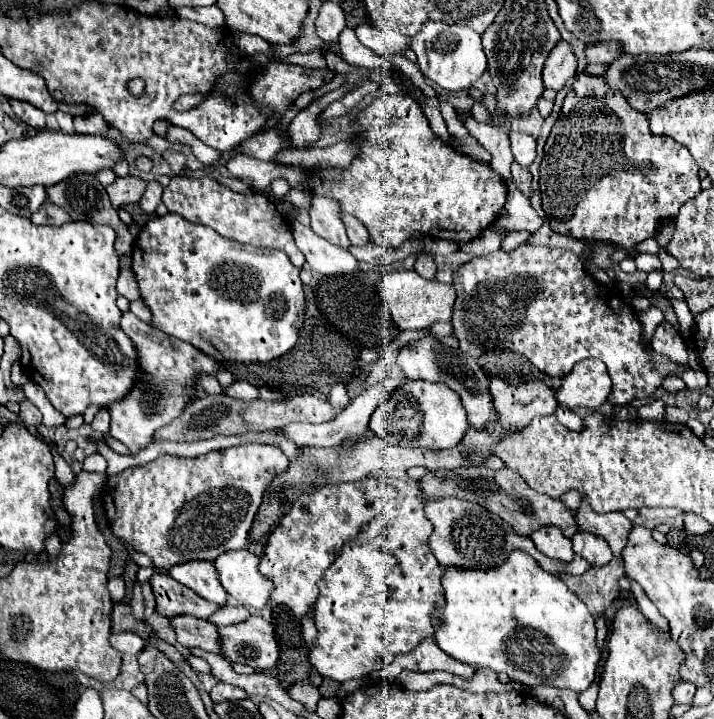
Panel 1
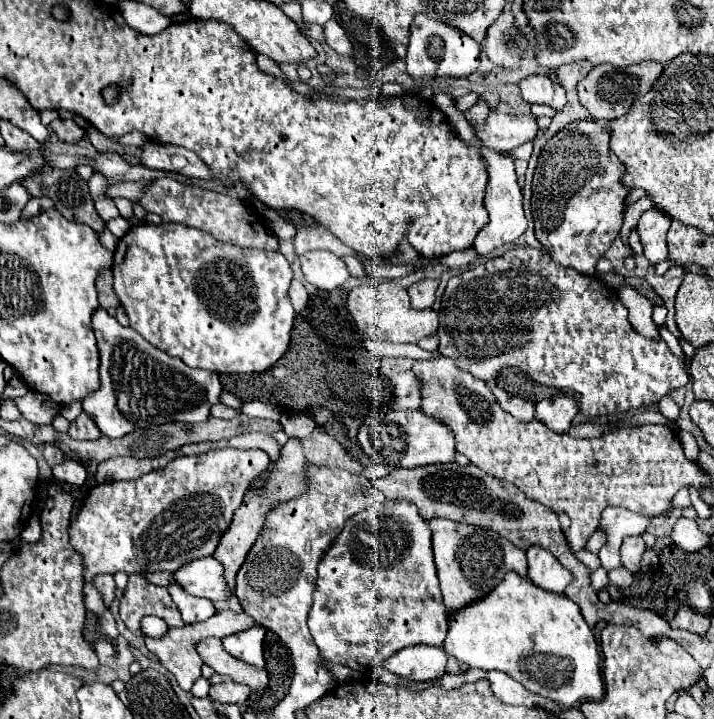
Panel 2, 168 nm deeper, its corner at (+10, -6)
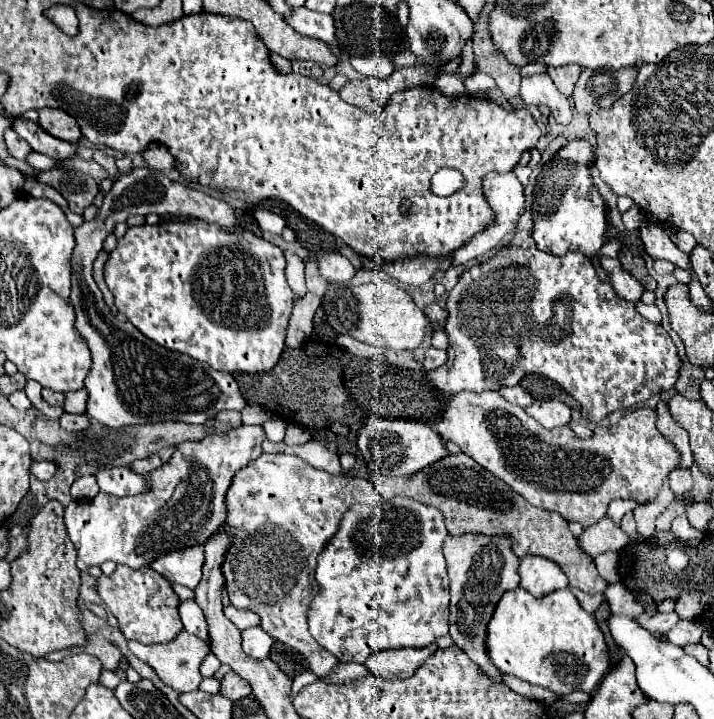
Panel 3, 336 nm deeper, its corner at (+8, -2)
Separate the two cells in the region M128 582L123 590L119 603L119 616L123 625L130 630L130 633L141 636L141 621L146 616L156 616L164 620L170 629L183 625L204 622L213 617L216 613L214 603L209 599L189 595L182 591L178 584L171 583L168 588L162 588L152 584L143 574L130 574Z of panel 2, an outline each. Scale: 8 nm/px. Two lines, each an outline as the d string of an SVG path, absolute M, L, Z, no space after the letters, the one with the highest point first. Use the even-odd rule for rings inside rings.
M130 574L119 603L119 616L130 633L141 636L141 621L146 616L164 620L170 629L183 626L181 614L168 588L152 584L143 574Z
M171 583L171 586L168 587L168 592L173 603L177 605L184 625L204 622L216 613L214 603L211 600L189 595L189 593L182 591L182 588L178 587L176 583Z

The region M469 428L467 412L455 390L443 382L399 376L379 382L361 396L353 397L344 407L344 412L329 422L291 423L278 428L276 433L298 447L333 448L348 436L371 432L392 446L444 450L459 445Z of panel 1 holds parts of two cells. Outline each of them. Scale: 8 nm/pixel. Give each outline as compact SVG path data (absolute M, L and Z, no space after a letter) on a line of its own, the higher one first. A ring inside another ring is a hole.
M399 376L399 378L391 378L385 382L379 382L377 386L373 386L371 390L363 392L361 396L353 397L352 401L344 407L344 412L338 414L338 417L329 422L323 423L291 423L288 426L280 427L276 430L277 436L284 437L285 440L295 443L298 447L315 446L315 448L333 448L339 446L342 440L352 435L369 434L369 424L371 414L374 414L375 408L381 402L387 400L396 387L401 386L404 381L407 381L406 376Z
M407 379L371 414L369 429L392 446L444 450L459 445L470 428L461 397L443 382Z

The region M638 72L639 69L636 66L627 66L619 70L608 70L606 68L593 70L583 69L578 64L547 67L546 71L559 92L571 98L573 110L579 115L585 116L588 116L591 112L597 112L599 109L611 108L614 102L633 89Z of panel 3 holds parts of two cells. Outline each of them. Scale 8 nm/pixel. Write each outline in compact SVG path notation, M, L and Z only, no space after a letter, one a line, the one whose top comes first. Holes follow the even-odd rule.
M571 64L561 67L547 67L546 73L551 76L556 88L561 94L572 97L576 80L579 79L580 72L583 71L582 66Z
M636 66L619 70L583 69L571 97L573 110L588 116L599 109L611 108L614 102L633 89L638 72Z

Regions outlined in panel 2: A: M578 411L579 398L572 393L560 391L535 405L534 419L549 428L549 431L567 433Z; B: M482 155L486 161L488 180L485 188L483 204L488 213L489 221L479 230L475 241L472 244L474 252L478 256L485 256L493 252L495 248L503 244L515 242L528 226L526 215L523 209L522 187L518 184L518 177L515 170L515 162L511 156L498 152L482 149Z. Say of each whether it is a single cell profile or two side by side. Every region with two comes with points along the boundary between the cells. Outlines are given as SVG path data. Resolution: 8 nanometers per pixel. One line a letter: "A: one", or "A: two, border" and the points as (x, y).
A: one
B: one

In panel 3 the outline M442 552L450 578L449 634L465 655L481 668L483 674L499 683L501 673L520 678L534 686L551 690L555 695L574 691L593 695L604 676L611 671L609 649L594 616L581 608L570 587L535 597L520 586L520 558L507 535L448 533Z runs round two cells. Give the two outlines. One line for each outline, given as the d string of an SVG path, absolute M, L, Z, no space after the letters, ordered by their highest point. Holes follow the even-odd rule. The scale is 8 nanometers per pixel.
M448 533L442 552L450 578L449 634L465 655L481 668L483 674L499 683L501 673L492 664L485 646L486 630L493 611L503 592L520 585L520 558L512 548L511 537L507 535L486 536L481 533L454 535Z
M519 585L506 590L487 624L485 646L502 674L520 678L555 695L574 691L593 695L611 671L609 649L594 616L581 608L570 587L535 597Z

